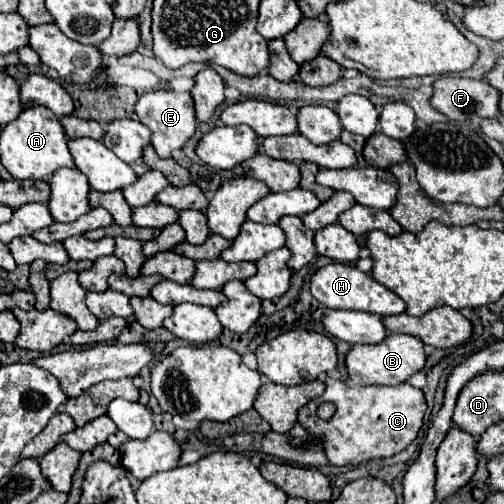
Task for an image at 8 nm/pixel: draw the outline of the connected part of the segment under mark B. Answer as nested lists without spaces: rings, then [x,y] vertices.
[[[388,334],[380,344],[356,344],[346,352],[346,370],[350,384],[364,386],[364,384],[402,384],[414,372],[422,370],[426,362],[424,344],[420,338],[408,334]]]

